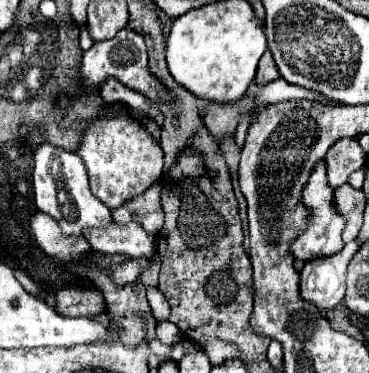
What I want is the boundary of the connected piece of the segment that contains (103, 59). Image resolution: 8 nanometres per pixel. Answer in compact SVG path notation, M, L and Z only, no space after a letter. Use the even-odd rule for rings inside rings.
M129 26L119 30L113 38L109 40L99 40L93 42L93 46L83 54L83 62L81 62L81 80L85 82L87 88L99 88L103 84L105 78L113 76L119 82L123 82L127 88L137 90L141 94L145 94L149 100L157 102L157 100L169 100L169 94L165 88L161 88L161 84L153 78L153 74L147 68L147 50L143 44L143 36L137 34L135 30L131 30Z

